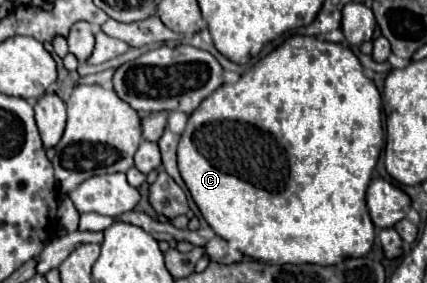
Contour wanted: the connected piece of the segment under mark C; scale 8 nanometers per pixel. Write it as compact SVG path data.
M293 35L289 37L279 49L267 55L261 63L257 63L251 71L241 75L237 83L221 85L215 89L191 115L187 127L181 135L177 147L179 159L179 173L197 203L201 215L209 223L209 227L229 243L229 247L239 249L243 255L255 261L271 261L277 265L301 265L301 263L315 263L315 265L337 265L349 257L363 257L371 251L375 239L375 227L371 223L367 205L365 205L365 191L371 181L375 163L379 159L383 147L383 119L381 119L381 93L363 75L363 67L355 53L343 45L319 41L317 37L303 37Z

